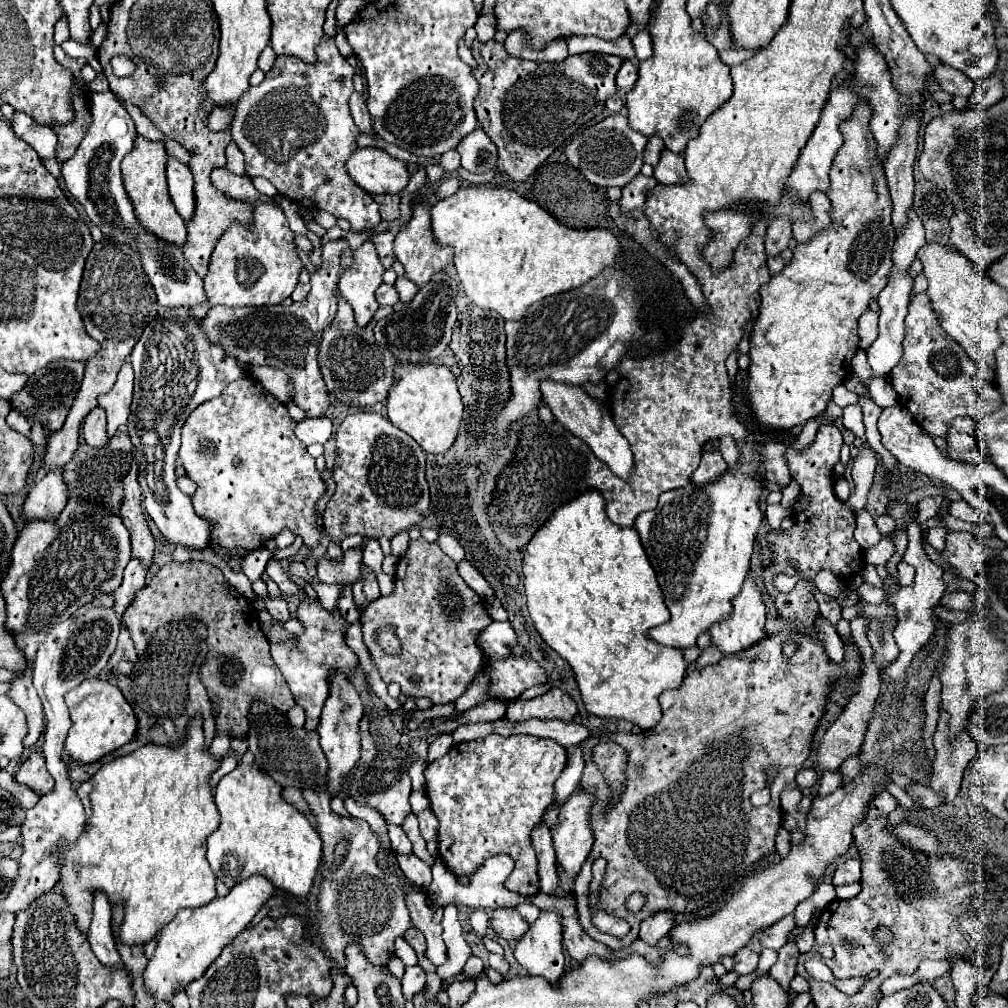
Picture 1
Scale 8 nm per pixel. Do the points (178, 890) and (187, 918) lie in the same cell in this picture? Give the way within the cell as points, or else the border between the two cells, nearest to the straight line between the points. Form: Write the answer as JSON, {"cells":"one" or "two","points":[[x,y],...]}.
{"cells":"two","points":[[156,939],[160,931],[174,919],[178,911],[182,909],[197,909],[217,898]]}

